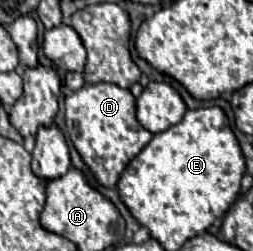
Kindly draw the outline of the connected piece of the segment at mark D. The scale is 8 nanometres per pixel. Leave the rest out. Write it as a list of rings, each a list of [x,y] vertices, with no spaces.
[[[86,84],[66,96],[66,128],[72,144],[90,166],[94,178],[116,188],[126,164],[150,142],[152,134],[136,120],[136,98],[116,84]]]

